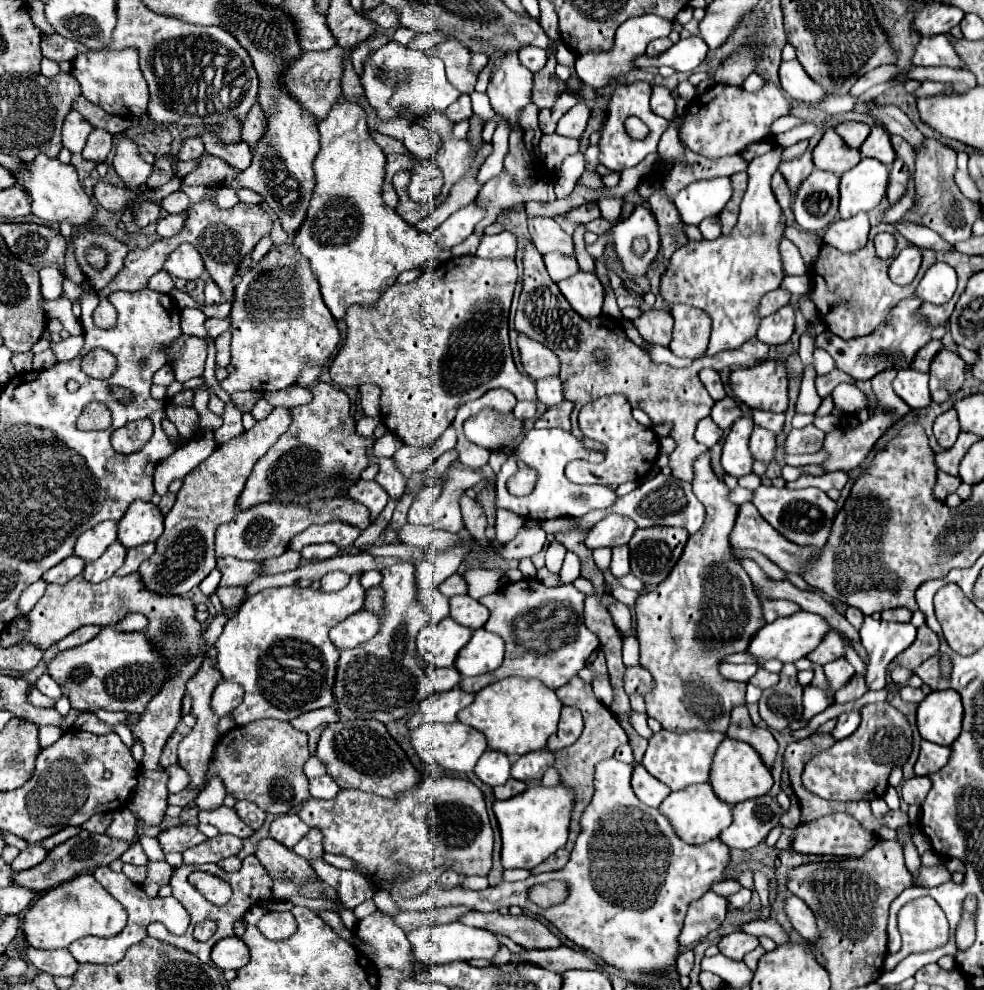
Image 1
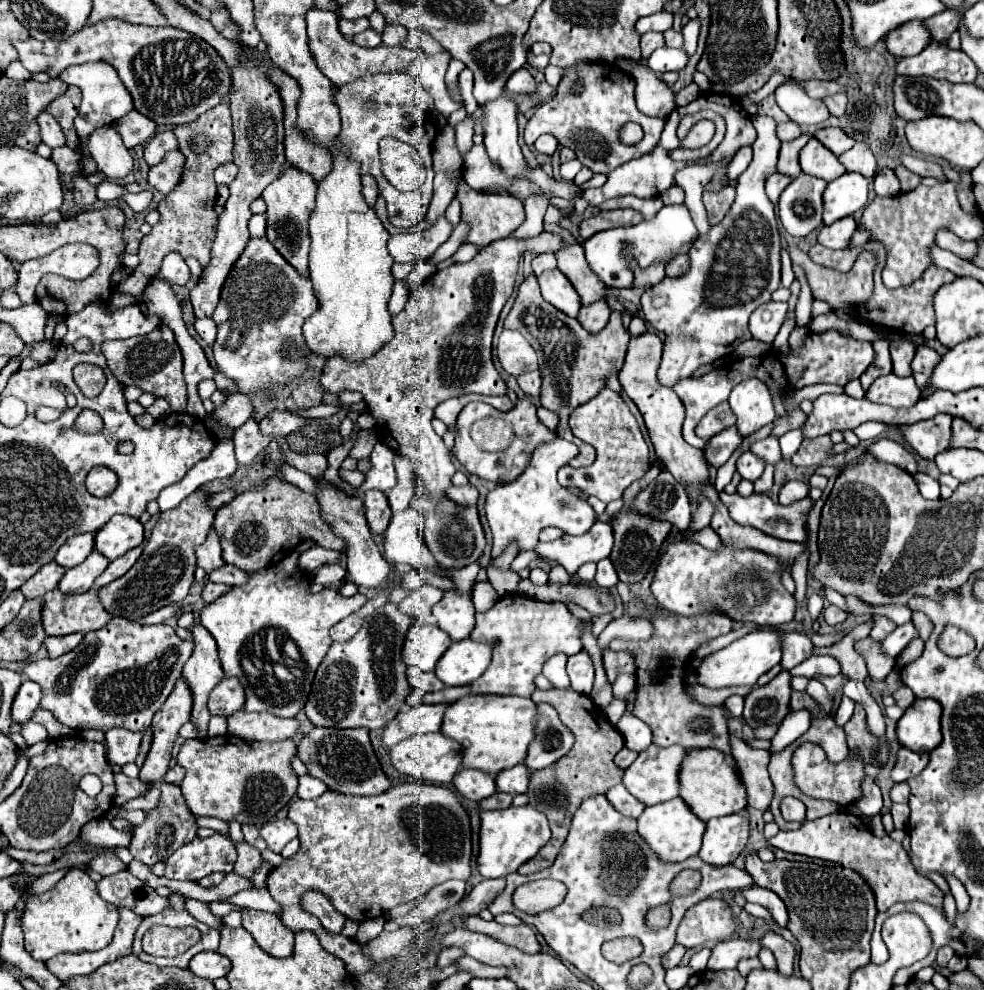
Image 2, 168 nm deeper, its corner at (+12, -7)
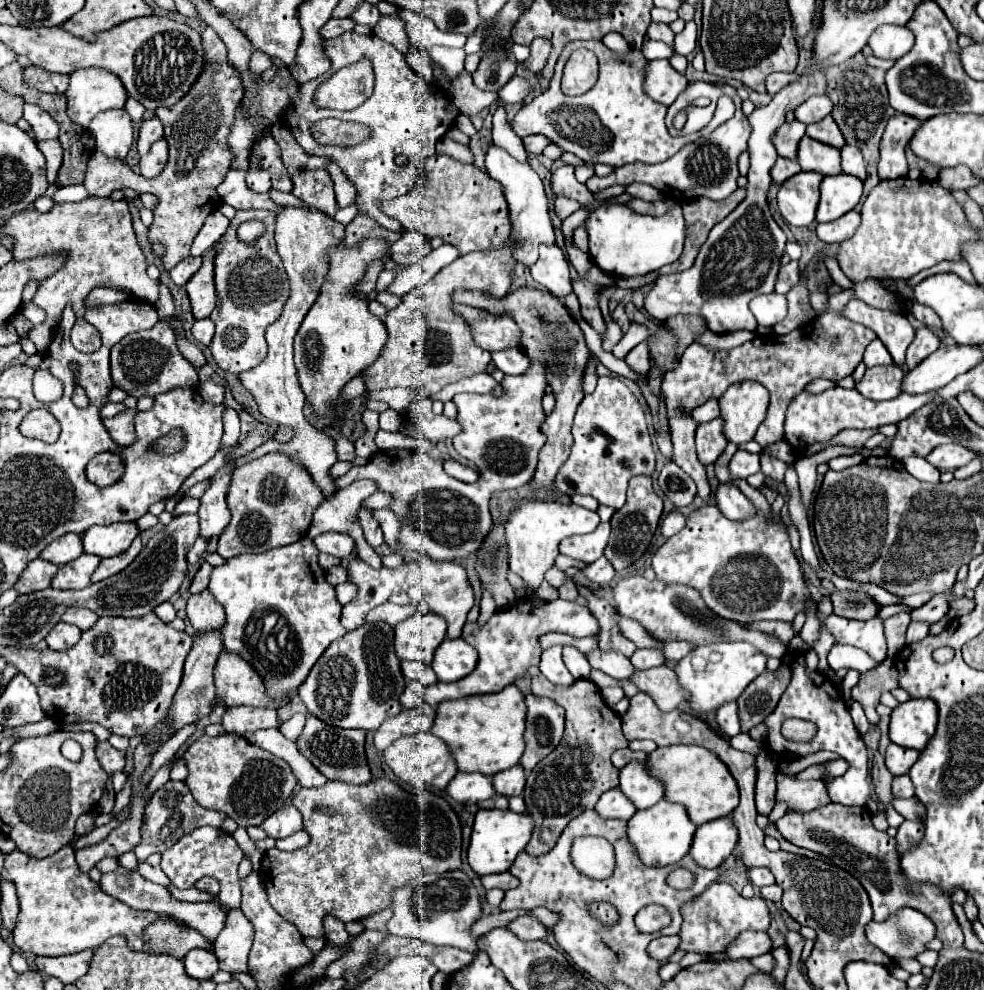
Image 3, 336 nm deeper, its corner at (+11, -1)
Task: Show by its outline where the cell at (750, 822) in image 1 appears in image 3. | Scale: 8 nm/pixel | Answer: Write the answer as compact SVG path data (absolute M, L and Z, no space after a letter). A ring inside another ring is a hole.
M727 815L697 827L689 855L697 861L697 865L705 869L715 869L733 853L735 845L737 845L737 827L733 819Z

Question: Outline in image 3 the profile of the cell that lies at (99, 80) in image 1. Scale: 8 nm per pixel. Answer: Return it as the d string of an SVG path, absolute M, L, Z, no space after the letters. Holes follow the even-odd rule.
M87 67L87 69L77 69L71 75L71 83L69 89L65 91L69 103L67 103L67 115L73 123L87 127L91 123L91 119L107 109L123 109L125 101L127 101L127 91L121 83L121 79L117 79L117 75L103 71L101 67Z

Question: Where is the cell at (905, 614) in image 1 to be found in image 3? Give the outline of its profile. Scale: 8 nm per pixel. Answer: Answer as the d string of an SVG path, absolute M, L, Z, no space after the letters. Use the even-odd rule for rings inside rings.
M901 611L901 613L883 621L885 637L887 637L887 645L889 645L889 657L895 657L905 647L907 625L909 625L909 613L907 611Z

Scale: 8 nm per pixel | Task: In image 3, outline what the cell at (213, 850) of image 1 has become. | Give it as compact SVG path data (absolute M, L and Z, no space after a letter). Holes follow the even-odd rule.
M201 827L201 829L195 829L189 835L181 837L171 849L167 849L163 853L161 869L171 879L171 883L179 889L191 889L203 875L219 879L219 883L221 883L221 891L219 891L221 903L227 905L229 909L239 909L241 889L239 889L237 865L239 865L241 859L243 859L243 851L229 833L225 833L217 827Z

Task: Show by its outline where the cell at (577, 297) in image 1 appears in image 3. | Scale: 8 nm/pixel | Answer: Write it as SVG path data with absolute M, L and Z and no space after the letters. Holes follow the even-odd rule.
M557 245L539 247L539 261L531 265L531 275L559 301L563 301L569 293L573 293L569 277L569 261L565 257L565 251L559 249Z

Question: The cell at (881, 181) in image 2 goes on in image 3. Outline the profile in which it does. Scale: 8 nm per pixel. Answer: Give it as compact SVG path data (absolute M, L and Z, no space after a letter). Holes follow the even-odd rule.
M895 115L893 119L889 119L885 135L881 139L881 161L879 161L881 179L907 177L905 145L909 143L917 127L919 121L909 115Z

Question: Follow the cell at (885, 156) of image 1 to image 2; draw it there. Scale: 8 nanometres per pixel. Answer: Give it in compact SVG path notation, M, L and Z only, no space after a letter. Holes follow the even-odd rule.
M856 143L852 149L842 153L838 159L846 167L846 171L856 171L864 175L866 179L872 179L874 169L876 169L876 157L872 155L866 143Z

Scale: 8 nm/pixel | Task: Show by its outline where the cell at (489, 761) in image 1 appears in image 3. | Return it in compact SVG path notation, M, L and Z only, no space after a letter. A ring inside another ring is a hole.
M459 771L447 785L447 793L459 803L479 803L495 795L489 775Z

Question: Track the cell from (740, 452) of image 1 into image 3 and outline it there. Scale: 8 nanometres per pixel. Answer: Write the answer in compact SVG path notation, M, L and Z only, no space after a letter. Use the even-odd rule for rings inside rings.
M717 417L709 423L703 423L701 427L697 427L697 435L695 435L695 441L697 441L697 455L699 455L699 461L703 465L709 465L709 463L715 463L717 457L725 451L727 447L727 439L725 439L725 433L723 433L723 419Z

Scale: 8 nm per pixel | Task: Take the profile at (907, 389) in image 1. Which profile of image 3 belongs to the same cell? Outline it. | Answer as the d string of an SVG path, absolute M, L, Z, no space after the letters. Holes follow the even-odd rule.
M897 365L873 367L865 371L865 377L855 385L855 389L873 401L895 399L901 395L901 383L907 373Z

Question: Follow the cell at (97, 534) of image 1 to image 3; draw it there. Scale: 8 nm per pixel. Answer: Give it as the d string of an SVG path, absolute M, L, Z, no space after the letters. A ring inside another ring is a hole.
M65 533L41 553L41 559L51 561L55 565L65 565L77 559L81 553L83 553L83 537L77 533Z

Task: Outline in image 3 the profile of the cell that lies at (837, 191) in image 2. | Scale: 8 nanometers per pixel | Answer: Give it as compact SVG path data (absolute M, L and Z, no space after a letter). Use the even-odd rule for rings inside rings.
M839 173L833 177L825 177L821 183L817 221L827 223L849 213L859 203L861 193L863 193L863 181L853 175Z

